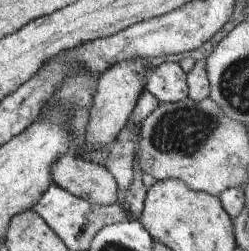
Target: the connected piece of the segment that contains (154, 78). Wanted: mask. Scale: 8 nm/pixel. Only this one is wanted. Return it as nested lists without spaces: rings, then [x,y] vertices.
[[[163,63],[158,68],[154,68],[148,79],[148,92],[156,97],[159,104],[168,103],[174,104],[186,98],[186,75],[182,71],[179,63]]]

